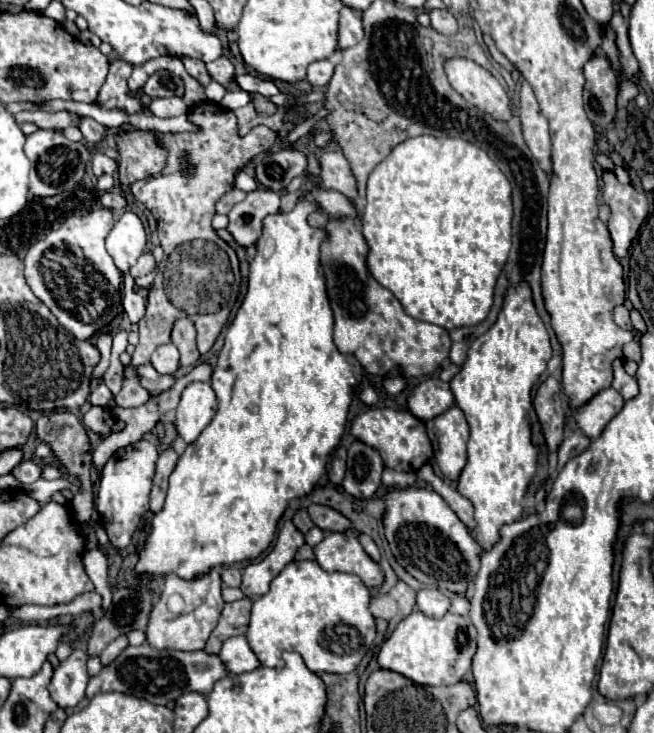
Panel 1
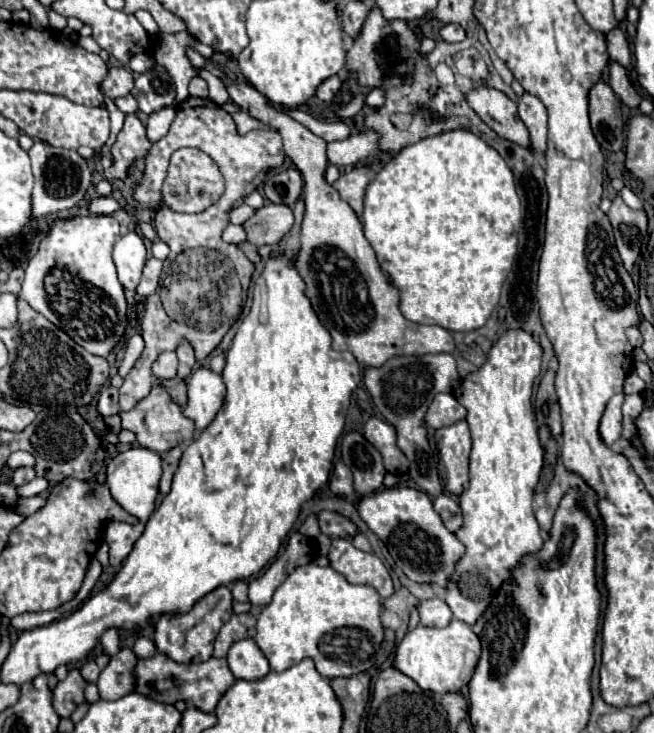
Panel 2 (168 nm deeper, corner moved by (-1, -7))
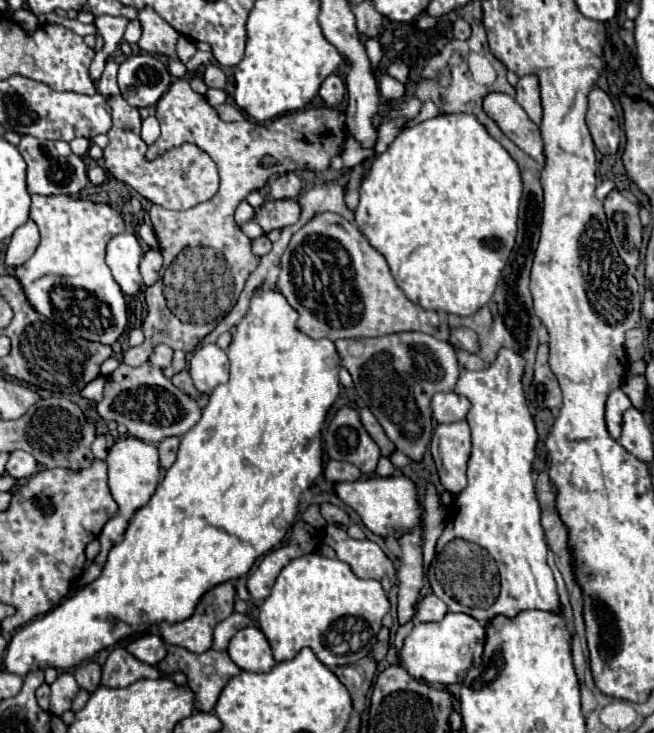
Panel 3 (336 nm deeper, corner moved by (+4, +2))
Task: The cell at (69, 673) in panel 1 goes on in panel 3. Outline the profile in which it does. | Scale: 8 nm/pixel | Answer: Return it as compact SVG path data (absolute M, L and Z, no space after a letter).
M60 672L58 678L52 684L52 694L50 694L50 712L56 716L62 716L66 710L70 710L72 700L76 698L80 686L70 672Z

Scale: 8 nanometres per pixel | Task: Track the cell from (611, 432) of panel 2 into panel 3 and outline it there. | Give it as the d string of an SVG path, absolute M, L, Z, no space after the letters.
M616 388L608 394L608 400L606 400L606 426L608 426L608 432L614 440L620 438L620 430L622 430L622 412L626 408L630 408L630 400L628 396Z

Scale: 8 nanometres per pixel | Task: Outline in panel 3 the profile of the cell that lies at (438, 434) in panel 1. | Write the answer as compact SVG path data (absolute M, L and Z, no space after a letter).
M464 420L438 424L429 449L438 468L441 484L448 492L458 494L466 486L466 462L470 456L468 424Z

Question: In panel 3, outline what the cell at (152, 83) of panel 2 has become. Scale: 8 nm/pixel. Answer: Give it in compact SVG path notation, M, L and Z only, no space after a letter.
M134 54L120 64L118 86L130 106L154 106L170 86L170 72L160 58Z

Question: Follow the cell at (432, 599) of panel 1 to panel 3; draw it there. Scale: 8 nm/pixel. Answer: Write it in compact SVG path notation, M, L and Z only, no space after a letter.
M426 594L424 600L418 602L418 612L416 612L416 618L420 622L438 622L444 618L444 614L448 612L446 604L436 596L436 594Z

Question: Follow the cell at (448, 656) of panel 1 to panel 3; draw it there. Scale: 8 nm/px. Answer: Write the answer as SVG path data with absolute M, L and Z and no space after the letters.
M448 612L440 622L416 622L412 632L404 640L400 658L402 658L402 664L406 666L408 674L414 676L416 680L422 678L424 682L428 682L432 686L450 686L450 684L462 682L462 678L466 678L468 670L478 666L478 662L482 658L482 646L484 646L484 626L468 614Z

